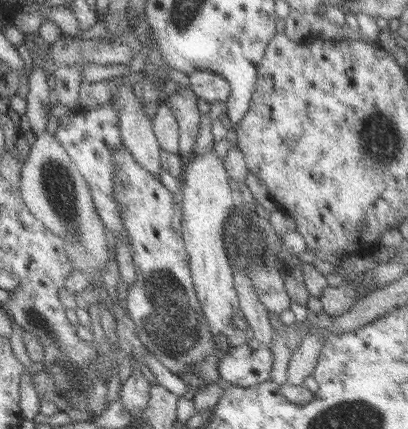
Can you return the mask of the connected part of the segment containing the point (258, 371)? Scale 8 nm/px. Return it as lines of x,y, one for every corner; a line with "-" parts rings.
253,337
222,355
216,371
225,385
250,388
269,381
270,349

